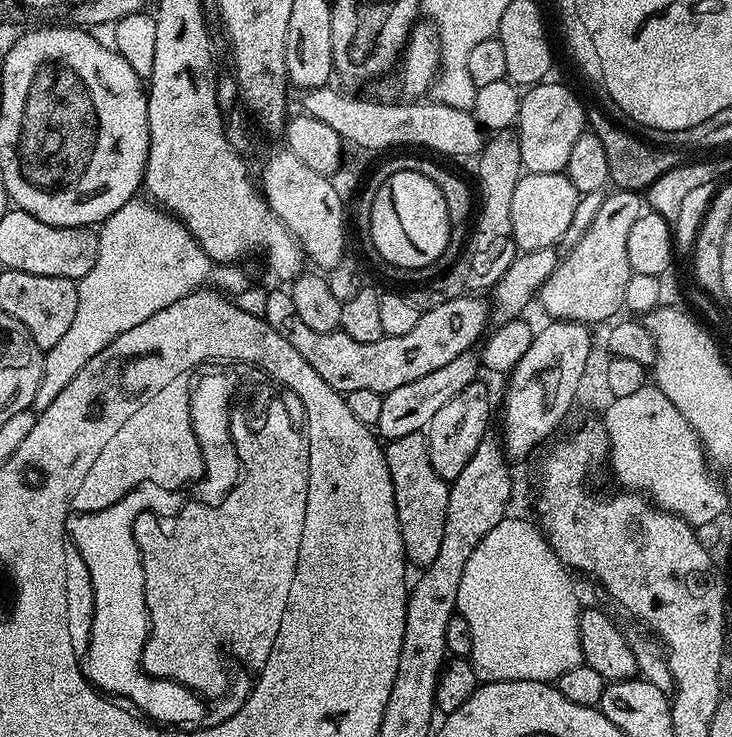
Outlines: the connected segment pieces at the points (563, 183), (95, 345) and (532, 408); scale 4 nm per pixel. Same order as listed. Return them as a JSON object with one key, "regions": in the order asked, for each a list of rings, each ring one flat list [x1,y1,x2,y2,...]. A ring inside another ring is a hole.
{"regions":[[[529,172,521,176,518,186,514,186,514,198,510,201,510,222,512,223,512,237,520,252,542,250,542,246,559,245,564,240,566,230,574,218,574,210,580,204,581,193,577,192,574,182,563,172,538,174]],[[133,198,110,218,99,225,100,249,98,258,94,266,90,266,90,274,86,274,78,282,78,314,74,314,74,323,66,329,63,336,53,348,44,352,44,365,42,366,42,382,38,386,38,394,34,398,32,408,39,410,50,406,70,382,74,382,74,374,94,358,118,334,126,334,126,330,134,330,146,322,158,310,166,310,166,306,178,302,178,298,186,298,186,294,201,291,205,286,211,285,213,289,219,290,225,294,232,294,232,291,240,292,248,284,248,276,236,264,222,264,217,266,212,259,204,253,202,246,186,230,186,226,177,220,170,212,147,199]],[[552,320,544,329,537,331,532,337,530,342,530,350,526,350,526,354,522,354,522,362,518,362,518,366,513,368,508,380,508,393,504,396,504,436,502,435,502,443,504,451,509,461,516,462,516,460,524,460,560,423,564,420,564,415,567,414,571,408,574,408,575,391,578,387,578,380,582,375,582,370,585,369,586,358,589,357,590,350,592,349,593,333,590,331,589,325,578,324,575,320]]]}

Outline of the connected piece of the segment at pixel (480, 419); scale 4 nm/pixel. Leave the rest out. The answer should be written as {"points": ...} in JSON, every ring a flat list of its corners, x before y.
{"points":[[474,382,462,390,428,424,426,435,428,437,428,453,430,454,430,464,442,479,451,481,462,474,462,469,470,458,474,458,474,450,478,450,478,442,489,431,488,415,492,412,492,400,488,397,488,388,481,382]]}

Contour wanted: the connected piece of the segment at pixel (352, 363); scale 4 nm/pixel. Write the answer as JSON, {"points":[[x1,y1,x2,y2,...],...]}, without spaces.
{"points":[[287,291,270,293,264,300,262,315,275,332,282,334,282,338,286,338,286,342,290,342,290,346,294,346,294,350,298,350,298,354,302,354,302,358,310,362,310,366,314,366,314,371,322,378,322,382,326,382,326,386,341,394,346,394,350,390,374,390,383,394,390,390,398,390,398,386,406,386,406,382,415,382,417,378,430,374,430,370,438,370,446,366,446,362,454,362,458,354,469,352,477,347,478,341,489,327,490,308,489,305,487,308,476,296,479,295,465,294,453,300,445,299,442,306,434,306,434,310,420,313,418,322,414,330,410,330,410,334,384,335,378,342,354,342,350,334,339,330,334,332,310,330,310,326,306,326,306,322,298,318,298,310,294,310,294,302]]}

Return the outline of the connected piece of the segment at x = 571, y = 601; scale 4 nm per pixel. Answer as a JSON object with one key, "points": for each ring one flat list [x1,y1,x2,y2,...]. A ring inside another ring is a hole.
{"points":[[512,519,498,522,466,558,456,610,470,622,474,638,470,663,477,681,555,682,583,661,578,634,582,603,572,585,573,573,548,545,543,531,533,521,532,525,528,520]]}

